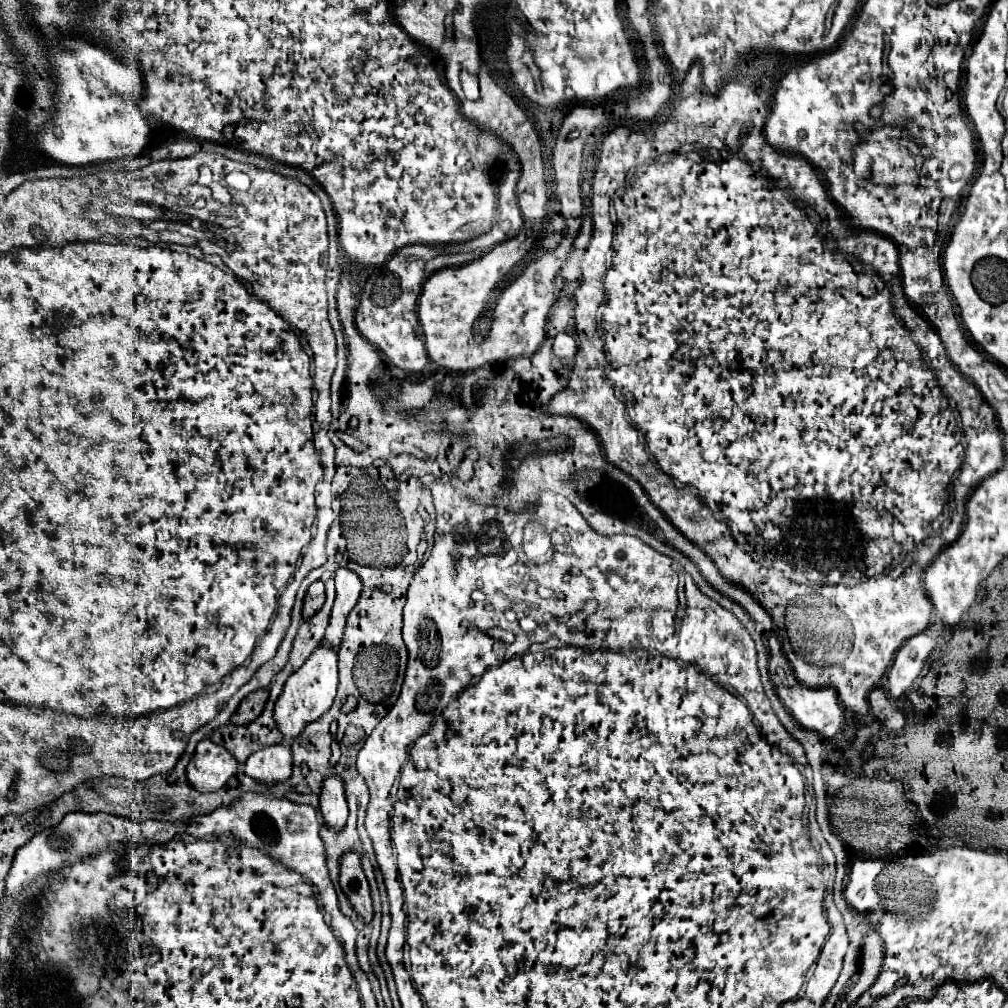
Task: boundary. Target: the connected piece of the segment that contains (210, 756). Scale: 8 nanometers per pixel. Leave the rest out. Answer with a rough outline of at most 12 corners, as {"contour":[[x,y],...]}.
{"contour":[[205,738],[187,764],[187,780],[205,794],[223,788],[239,764]]}

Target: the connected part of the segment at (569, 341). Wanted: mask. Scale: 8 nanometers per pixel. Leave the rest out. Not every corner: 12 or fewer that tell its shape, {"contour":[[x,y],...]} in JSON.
{"contour":[[569,334],[553,338],[553,354],[573,358],[577,344]]}

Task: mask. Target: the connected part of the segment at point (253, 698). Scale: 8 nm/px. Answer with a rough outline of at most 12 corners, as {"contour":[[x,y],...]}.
{"contour":[[257,690],[239,704],[231,724],[253,722],[267,702],[269,690]]}

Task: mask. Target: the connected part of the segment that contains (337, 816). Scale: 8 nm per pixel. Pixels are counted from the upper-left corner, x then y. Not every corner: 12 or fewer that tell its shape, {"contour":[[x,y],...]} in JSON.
{"contour":[[327,778],[319,796],[323,822],[341,832],[347,822],[343,782]]}

